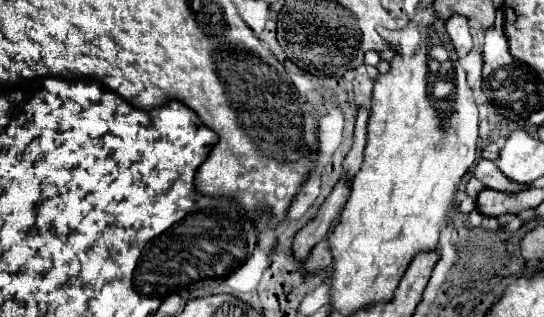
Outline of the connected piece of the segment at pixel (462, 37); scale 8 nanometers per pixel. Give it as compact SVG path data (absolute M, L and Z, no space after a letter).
M452 16L446 22L446 32L456 48L458 58L464 58L472 50L472 36L470 36L470 28L468 28L468 20L464 16Z

